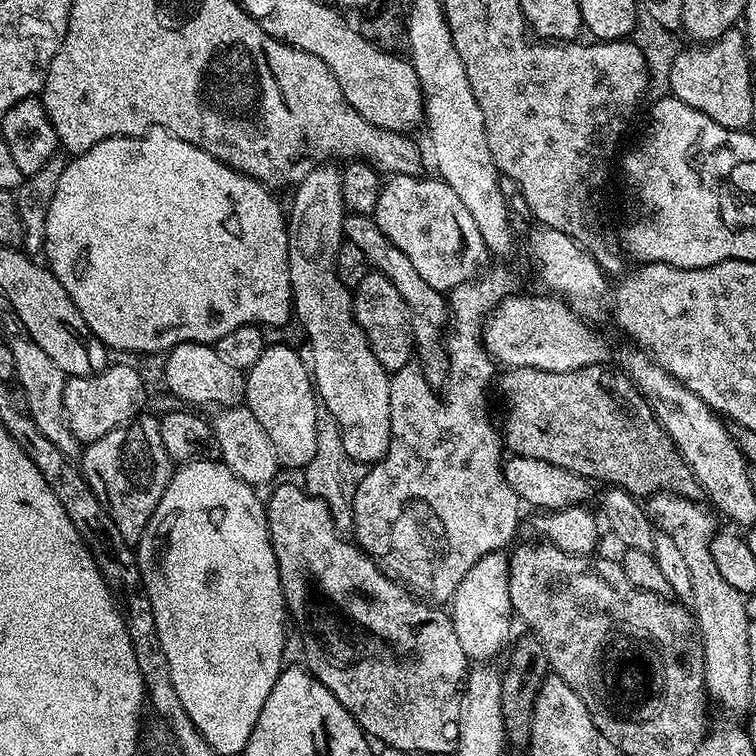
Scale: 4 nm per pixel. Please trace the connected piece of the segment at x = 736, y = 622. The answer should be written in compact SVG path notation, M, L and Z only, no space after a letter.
M661 494L651 497L646 507L655 527L674 538L675 545L682 550L682 555L690 566L696 604L694 615L700 626L704 647L705 689L709 697L715 703L717 700L726 711L747 713L750 708L750 647L746 596L745 593L734 590L734 586L730 586L730 582L722 578L722 570L718 570L718 562L714 562L714 554L710 554L710 542L718 531L717 517L702 505L703 503L688 500L684 496Z

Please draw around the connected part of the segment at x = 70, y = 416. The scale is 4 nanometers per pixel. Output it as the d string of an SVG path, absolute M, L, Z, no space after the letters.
M109 363L92 376L69 376L64 381L64 423L81 445L93 444L102 434L136 419L145 411L149 389L138 370Z

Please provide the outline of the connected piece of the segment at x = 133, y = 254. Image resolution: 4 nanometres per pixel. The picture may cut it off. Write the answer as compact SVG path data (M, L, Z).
M148 130L139 136L115 136L109 140L98 142L94 146L90 146L90 150L73 155L65 163L62 170L62 178L58 178L58 186L54 190L54 198L50 198L50 206L46 214L46 230L44 231L44 250L42 256L46 261L46 267L53 272L54 276L65 287L70 298L73 299L73 304L81 312L82 318L86 320L86 325L104 343L108 350L115 350L117 352L167 353L168 349L174 345L185 344L186 342L215 345L218 338L226 338L226 334L230 334L247 324L255 324L257 326L284 324L287 322L288 316L290 320L290 317L293 315L292 287L290 286L290 278L288 277L288 221L285 209L280 209L279 202L272 195L274 195L273 189L268 187L268 185L261 184L259 180L255 180L252 176L236 172L230 166L226 166L221 160L213 158L206 149L194 146L190 142L182 142L182 138L178 138L169 132Z

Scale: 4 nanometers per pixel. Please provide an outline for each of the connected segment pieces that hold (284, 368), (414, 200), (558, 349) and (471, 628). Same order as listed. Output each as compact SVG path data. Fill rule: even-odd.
M284 344L265 347L262 358L247 369L243 403L258 418L270 446L274 446L277 465L281 469L303 470L317 447L318 397L312 383L309 365L292 348Z
M397 174L383 181L378 194L378 206L374 213L374 219L378 230L414 262L414 270L422 274L422 279L430 286L434 286L439 292L451 293L457 284L464 284L473 279L485 267L484 256L489 255L489 250L482 242L482 234L478 234L478 225L470 210L462 206L462 198L450 190L450 186L439 178L423 180L420 174Z
M552 294L544 296L505 296L501 304L492 309L484 328L487 355L505 369L533 368L551 372L569 372L585 368L588 364L607 361L604 344L588 329L589 321L573 312L565 301Z
M503 551L488 552L484 555L467 572L450 601L452 625L463 652L471 661L487 661L484 659L496 655L505 643L505 646L509 643L514 618L509 600L508 557Z

